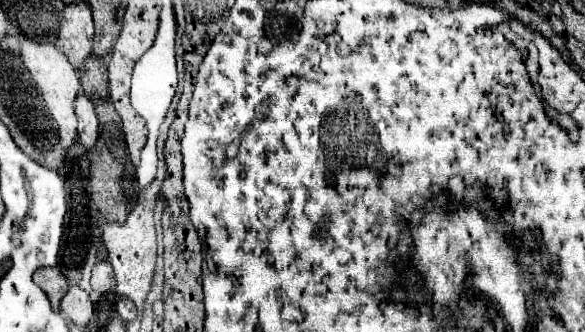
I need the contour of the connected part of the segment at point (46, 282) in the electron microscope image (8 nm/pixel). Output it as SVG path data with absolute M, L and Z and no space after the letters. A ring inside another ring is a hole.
M38 268L34 272L34 282L46 292L52 310L58 312L60 310L60 300L68 290L68 282L62 276L62 272L58 268Z

